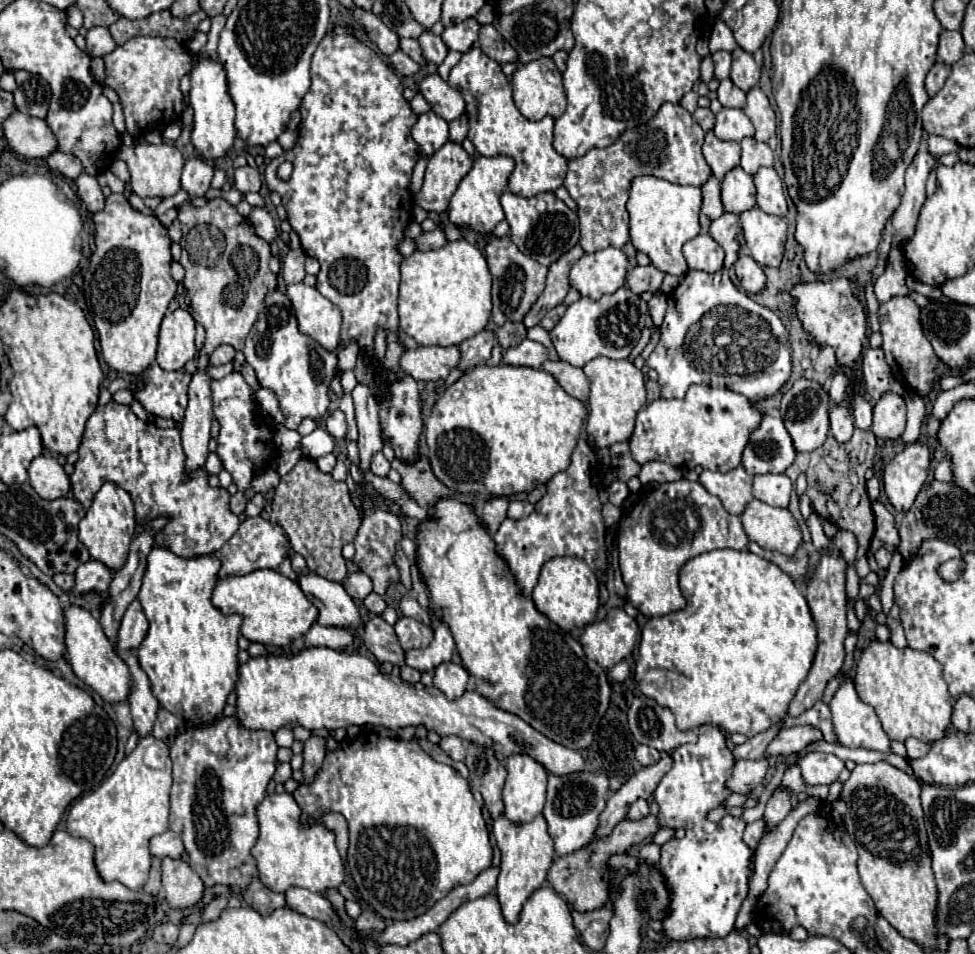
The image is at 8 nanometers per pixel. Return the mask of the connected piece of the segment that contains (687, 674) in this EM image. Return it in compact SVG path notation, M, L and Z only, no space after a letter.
M712 550L706 554L700 554L692 560L688 560L682 570L680 570L680 590L684 592L686 598L686 608L666 614L666 616L656 616L650 618L646 622L646 626L642 628L642 640L640 640L640 652L638 652L638 660L636 660L636 670L634 670L634 678L638 682L640 692L646 698L654 698L660 706L666 706L672 710L672 714L676 716L676 726L680 730L692 730L698 728L702 724L712 724L712 726L720 726L722 730L734 734L746 734L748 738L770 728L774 722L786 718L788 714L788 704L792 702L798 686L804 682L804 678L808 676L812 662L814 662L814 654L816 654L816 624L812 620L810 608L806 604L804 594L798 590L798 586L792 582L792 578L782 572L774 562L764 560L748 550Z

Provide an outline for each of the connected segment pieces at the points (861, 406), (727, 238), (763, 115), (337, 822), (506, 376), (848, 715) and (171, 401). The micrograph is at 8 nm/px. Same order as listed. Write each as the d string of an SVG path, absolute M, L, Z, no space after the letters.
M860 392L854 394L854 420L856 420L856 428L860 430L872 428L872 404Z
M724 212L710 226L710 236L724 248L726 260L724 268L730 268L740 258L740 242L738 242L738 216Z
M758 86L746 94L744 112L756 128L754 138L758 138L758 142L768 142L776 134L776 114L774 114L766 94Z
M326 814L322 820L324 820L326 828L334 832L338 852L340 852L342 858L346 860L346 848L348 848L348 824L346 824L344 816L340 816L340 814Z
M506 364L494 368L476 366L446 388L426 420L426 444L432 472L450 490L462 494L480 492L486 496L510 496L532 492L536 486L546 484L554 474L570 466L570 454L578 444L586 418L588 406L570 398L570 394L566 394L566 390L562 390L562 386L558 386L544 370Z
M848 678L830 702L832 724L838 744L848 748L868 748L878 752L892 752L890 738L882 730L874 710L864 704L854 688L854 682Z
M152 364L146 372L130 376L128 390L146 412L180 424L188 404L190 378L192 374L184 370L166 372L158 364Z

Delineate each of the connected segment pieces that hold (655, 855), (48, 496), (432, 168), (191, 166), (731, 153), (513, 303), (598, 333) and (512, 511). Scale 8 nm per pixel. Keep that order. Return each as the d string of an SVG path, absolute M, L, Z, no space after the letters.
M652 842L642 844L638 858L640 858L642 862L646 862L648 866L656 866L656 864L658 864L658 858L660 858L660 846L656 846L656 844L652 844Z
M38 456L28 468L32 488L44 500L58 500L70 492L70 478L54 456Z
M448 140L440 150L430 156L422 190L416 194L416 204L428 212L446 212L452 194L460 180L470 172L474 158L462 144Z
M198 156L188 158L184 164L184 172L182 172L182 188L188 190L190 198L204 196L206 190L210 188L212 176L214 176L214 168L206 160Z
M714 132L706 134L702 154L718 180L722 180L732 168L736 168L740 158L738 142L722 142L714 136Z
M508 236L490 240L486 244L484 252L486 252L490 272L494 276L494 284L492 284L492 302L494 302L492 320L494 320L494 324L502 326L508 320L512 320L512 322L522 320L526 316L526 312L532 308L532 304L536 302L536 298L542 294L548 268L538 264L530 256L524 256Z
M622 286L614 294L606 294L600 300L590 300L582 296L572 306L568 306L562 320L550 330L552 344L558 352L558 358L570 362L572 366L584 366L586 362L606 356L612 360L628 358L636 346L640 332L646 326L648 306L640 296L636 296L628 286Z
M512 500L512 502L510 502L510 508L508 508L508 518L514 518L514 520L518 520L518 518L526 518L526 516L532 514L532 510L534 510L534 506L532 506L530 502Z

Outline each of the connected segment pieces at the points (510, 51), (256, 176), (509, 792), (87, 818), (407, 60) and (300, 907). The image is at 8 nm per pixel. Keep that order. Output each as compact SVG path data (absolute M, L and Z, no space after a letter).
M488 24L488 26L480 28L480 40L478 40L478 44L498 64L506 64L506 62L518 64L516 50L502 38L502 34L498 34L498 30L494 26Z
M242 166L236 168L234 172L234 188L238 188L240 192L258 192L262 186L260 180L260 172L250 168L250 166Z
M512 754L506 760L506 770L508 770L508 776L506 776L506 784L504 784L502 791L502 800L506 804L504 814L516 824L528 822L536 814L542 812L544 798L546 798L548 772L540 762L534 762L534 758L530 758L528 754Z
M146 736L138 742L114 774L94 792L80 796L66 818L68 832L90 840L96 848L96 868L102 880L118 880L138 890L148 880L150 838L168 830L168 794L172 786L172 761L165 741Z
M400 50L390 56L390 62L392 62L394 70L400 72L400 74L404 74L404 76L414 76L414 74L418 74L418 70L420 70L420 66L418 66L410 56L406 56L406 54L400 52Z
M306 888L286 890L286 902L288 902L288 908L292 908L292 910L308 916L308 918L322 920L326 924L334 916L334 908L332 908L330 900L324 898L322 894L314 894Z

